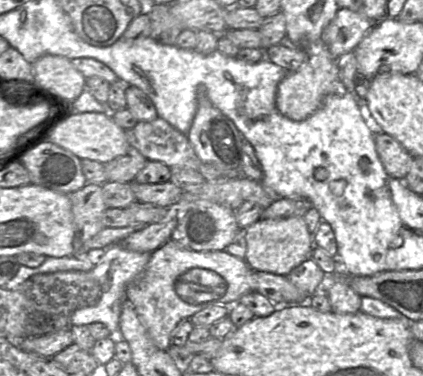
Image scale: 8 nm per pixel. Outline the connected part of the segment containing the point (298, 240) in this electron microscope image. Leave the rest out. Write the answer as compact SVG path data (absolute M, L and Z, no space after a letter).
M292 217L286 219L260 219L244 230L246 238L245 261L254 271L268 272L276 275L288 275L295 267L311 258L315 247L313 234L308 230L304 217Z

